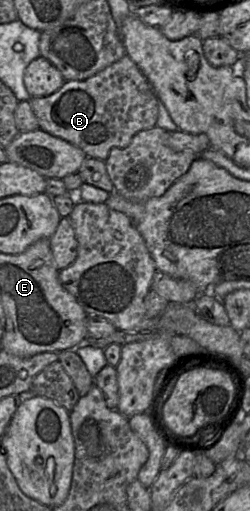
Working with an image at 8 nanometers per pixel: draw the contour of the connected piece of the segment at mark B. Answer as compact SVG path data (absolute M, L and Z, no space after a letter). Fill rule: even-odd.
M128 55L85 80L65 81L62 87L47 97L32 97L28 101L41 130L80 148L87 157L106 161L114 148L127 147L134 136L156 126L158 98L145 76Z

